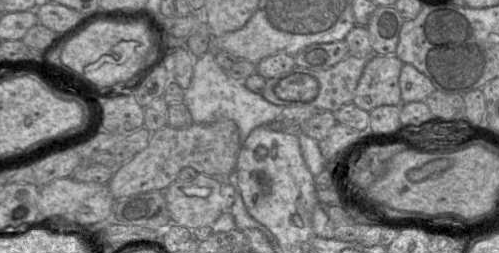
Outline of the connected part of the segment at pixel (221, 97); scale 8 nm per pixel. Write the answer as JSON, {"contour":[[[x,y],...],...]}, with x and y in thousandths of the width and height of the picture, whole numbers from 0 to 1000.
{"contour":[[[423,194],[397,225],[391,245],[381,336],[369,364],[369,411],[375,419],[389,486],[417,490],[441,470],[467,474],[479,510],[481,585],[507,510],[539,494],[571,427],[535,399],[525,372],[499,356],[489,324],[459,304],[433,245],[431,194]]]}

